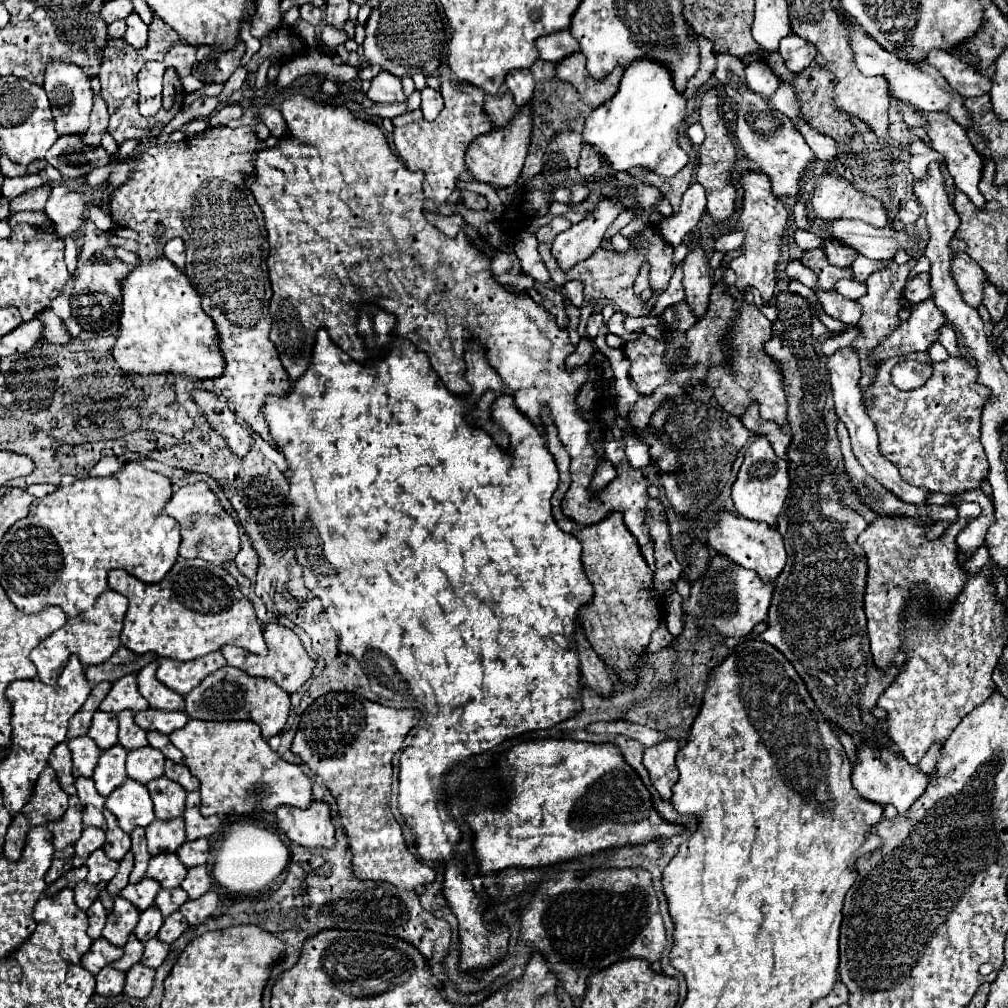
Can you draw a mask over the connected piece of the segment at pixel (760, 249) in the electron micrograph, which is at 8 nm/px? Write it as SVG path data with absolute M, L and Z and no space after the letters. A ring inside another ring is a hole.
M744 173L742 175L742 187L744 187L744 205L742 205L742 215L740 215L740 227L738 231L746 233L744 249L746 253L738 259L732 259L728 263L730 269L738 275L736 287L738 291L746 291L748 287L754 287L760 291L764 303L772 299L772 293L776 289L776 271L778 271L778 259L780 259L780 247L782 247L782 237L784 237L784 227L788 221L788 209L784 203L772 193L770 179L762 173Z

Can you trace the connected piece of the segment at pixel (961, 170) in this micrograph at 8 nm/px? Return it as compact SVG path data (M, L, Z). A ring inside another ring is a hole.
M924 113L926 119L928 119L928 135L932 139L932 149L936 149L938 153L942 153L946 157L946 165L948 165L948 171L956 183L956 187L968 195L968 199L978 207L982 209L984 207L984 195L978 191L978 183L980 183L980 177L982 177L982 167L984 167L984 161L982 157L976 153L976 149L972 147L972 143L968 141L968 135L966 135L966 129L962 125L958 125L950 115L944 115L944 113Z

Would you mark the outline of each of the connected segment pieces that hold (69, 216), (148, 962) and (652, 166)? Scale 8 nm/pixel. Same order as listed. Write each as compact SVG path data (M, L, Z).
M54 185L44 211L56 223L58 235L66 237L82 227L86 201L78 191L66 185Z
M150 939L146 943L146 949L144 949L144 955L142 955L142 961L140 963L144 963L146 967L156 969L156 967L162 965L162 961L168 955L168 951L170 951L170 945L168 943L162 943L160 939Z
M696 37L700 43L700 71L688 81L686 93L678 93L668 75L668 69L658 63L648 63L646 59L632 63L620 81L618 93L594 109L586 119L582 139L592 145L604 163L612 167L612 173L628 171L632 167L644 167L658 173L660 177L674 177L688 165L688 155L678 147L678 129L686 117L686 103L716 71L716 55L712 43L704 37Z

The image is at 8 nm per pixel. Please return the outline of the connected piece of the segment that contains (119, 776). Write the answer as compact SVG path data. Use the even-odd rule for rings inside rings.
M114 745L112 749L100 755L100 763L96 765L92 779L102 797L110 797L110 793L128 779L124 765L126 765L126 751L120 745Z

